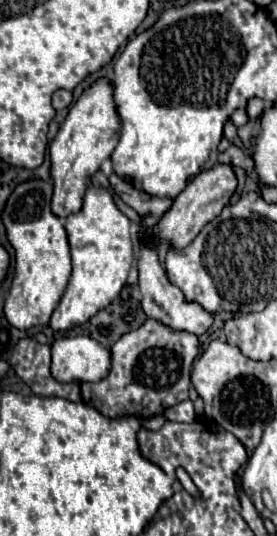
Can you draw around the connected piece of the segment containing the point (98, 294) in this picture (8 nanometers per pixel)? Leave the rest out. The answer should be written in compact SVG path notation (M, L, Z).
M100 187L88 189L84 195L84 205L78 213L68 215L66 233L72 255L72 277L66 287L66 293L52 313L50 327L54 331L66 331L76 325L84 325L118 299L122 287L126 285L128 271L132 265L132 239L130 239L130 221L114 205L112 195Z

